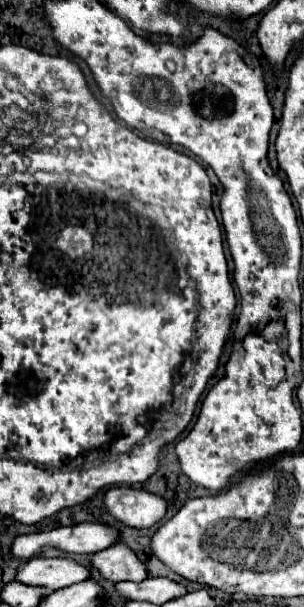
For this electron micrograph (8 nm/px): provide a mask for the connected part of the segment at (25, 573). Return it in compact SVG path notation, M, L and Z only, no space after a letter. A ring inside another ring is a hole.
M32 558L16 574L18 582L28 586L46 586L48 590L60 590L88 578L90 570L68 558Z

